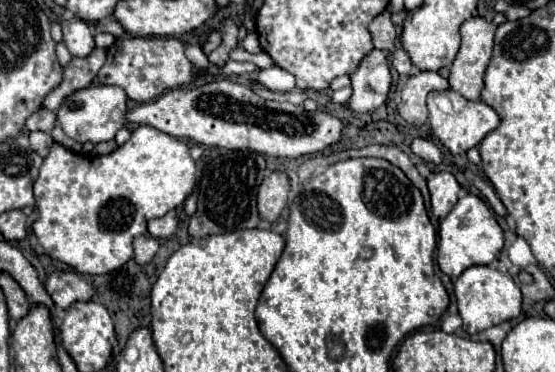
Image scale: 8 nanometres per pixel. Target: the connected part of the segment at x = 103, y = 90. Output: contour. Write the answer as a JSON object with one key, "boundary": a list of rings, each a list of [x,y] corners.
{"boundary":[[[89,85],[85,89],[79,89],[71,95],[67,95],[57,109],[57,121],[61,123],[63,131],[79,141],[91,141],[91,143],[103,143],[111,141],[115,133],[125,125],[125,113],[127,113],[127,95],[121,87],[115,85]]]}

